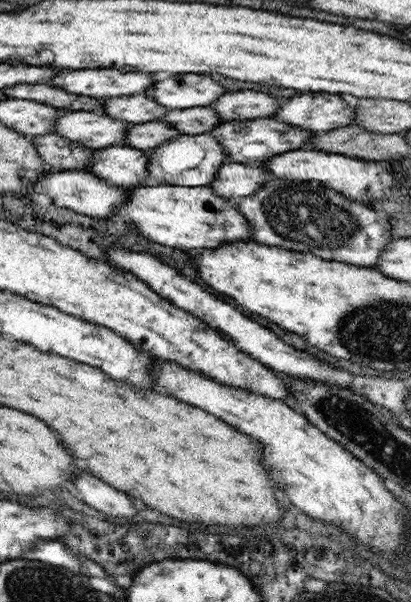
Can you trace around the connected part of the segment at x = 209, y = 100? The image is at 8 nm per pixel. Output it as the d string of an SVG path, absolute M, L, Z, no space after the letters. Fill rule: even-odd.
M196 73L177 74L175 79L173 75L157 77L157 82L145 92L147 97L171 110L209 106L223 94L225 87L216 77Z

